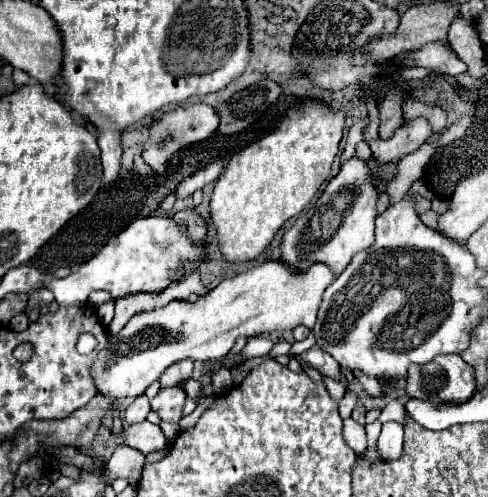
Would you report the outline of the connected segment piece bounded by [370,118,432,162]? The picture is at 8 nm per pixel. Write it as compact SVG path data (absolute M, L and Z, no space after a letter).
M416 118L400 126L388 142L380 138L370 142L370 148L380 162L398 162L406 154L414 152L420 144L424 144L430 136L432 136L432 128L426 122L426 118Z

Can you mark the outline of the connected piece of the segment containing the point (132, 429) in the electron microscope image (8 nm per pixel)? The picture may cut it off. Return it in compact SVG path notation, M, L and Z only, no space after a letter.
M148 420L140 422L140 424L126 426L122 436L124 436L124 444L126 446L136 448L142 454L164 450L164 446L166 446L166 436L164 436L162 428L158 424L148 422Z

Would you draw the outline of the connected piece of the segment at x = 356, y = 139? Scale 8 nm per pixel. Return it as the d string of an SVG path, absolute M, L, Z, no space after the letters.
M369 116L365 119L357 121L349 130L347 141L344 147L344 152L341 157L340 164L342 165L348 158L355 153L356 145L362 141L362 131L369 123Z

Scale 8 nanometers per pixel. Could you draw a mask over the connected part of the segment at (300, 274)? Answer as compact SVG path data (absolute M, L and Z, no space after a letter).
M268 260L264 264L258 264L252 270L246 270L242 274L222 280L214 290L200 296L196 302L172 300L162 308L140 312L130 318L128 326L124 326L118 336L108 338L110 346L104 352L98 352L98 360L92 366L94 382L98 390L112 400L120 400L126 396L140 396L174 362L180 362L186 358L212 362L212 360L224 358L238 338L248 340L260 334L294 330L296 326L314 328L324 290L332 284L332 280L336 280L336 274L330 270L328 264L322 264L322 262L312 262L306 270L294 270L284 260Z

